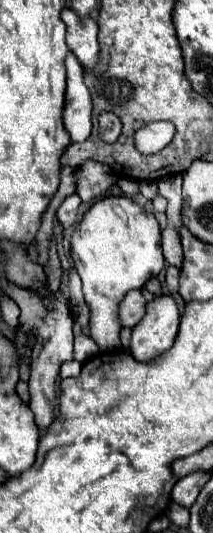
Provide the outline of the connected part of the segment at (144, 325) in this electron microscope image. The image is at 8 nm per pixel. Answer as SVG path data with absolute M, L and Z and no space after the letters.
M158 296L146 306L146 316L134 326L130 350L138 362L150 362L168 350L178 334L180 312L172 296Z

